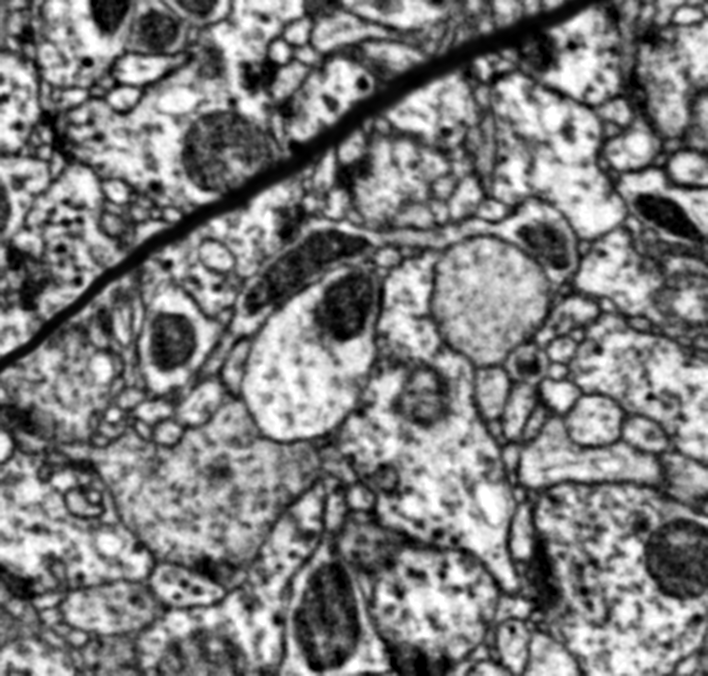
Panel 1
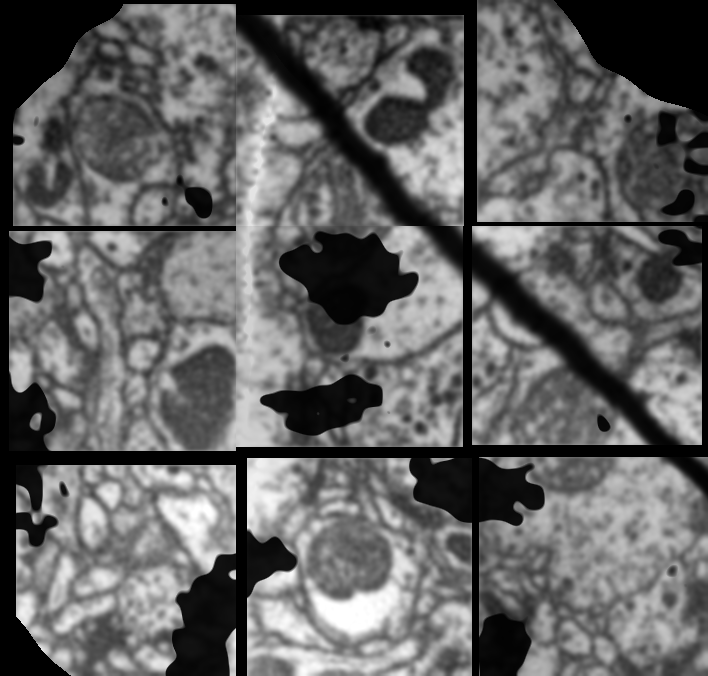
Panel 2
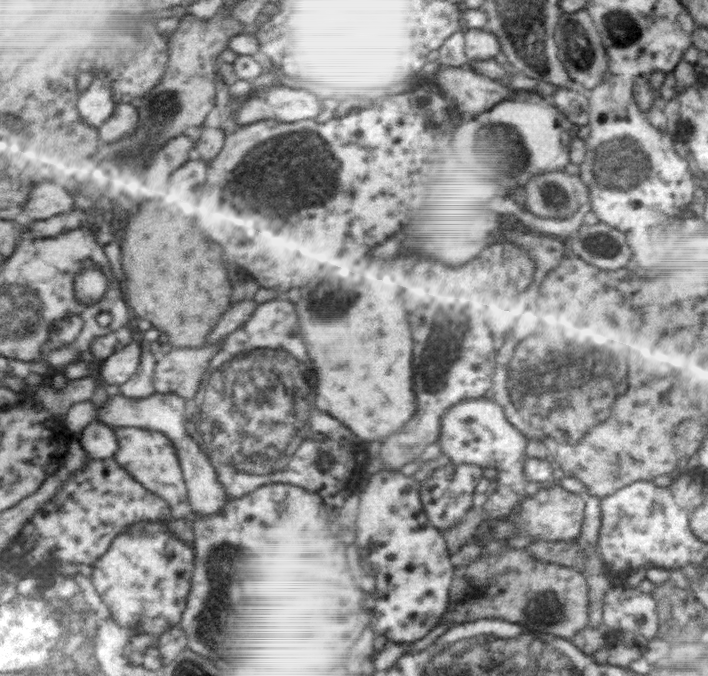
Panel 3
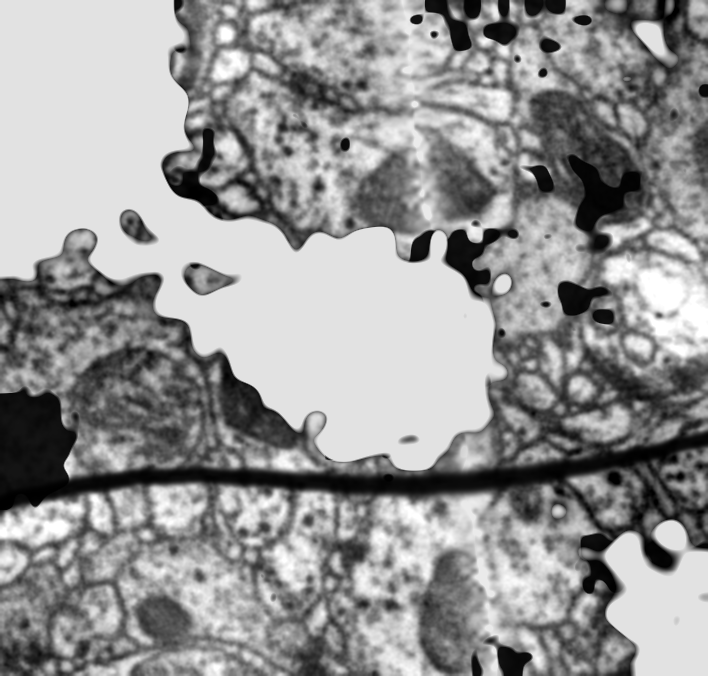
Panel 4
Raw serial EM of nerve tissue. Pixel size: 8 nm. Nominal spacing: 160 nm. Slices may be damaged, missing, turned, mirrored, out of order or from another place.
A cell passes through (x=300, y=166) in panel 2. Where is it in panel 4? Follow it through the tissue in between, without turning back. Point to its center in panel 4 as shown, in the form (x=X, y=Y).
(x=532, y=390)

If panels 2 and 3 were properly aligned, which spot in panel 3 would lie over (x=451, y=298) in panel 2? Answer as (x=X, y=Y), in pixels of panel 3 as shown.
(x=402, y=386)

